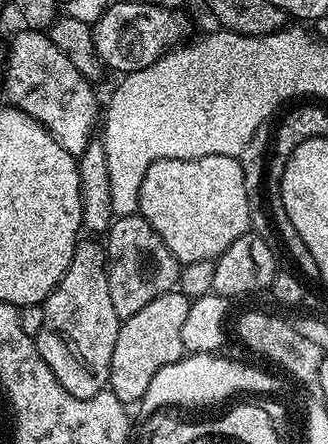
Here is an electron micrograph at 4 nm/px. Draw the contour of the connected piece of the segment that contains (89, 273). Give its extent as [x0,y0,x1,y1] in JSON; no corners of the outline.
[35,240,123,399]

